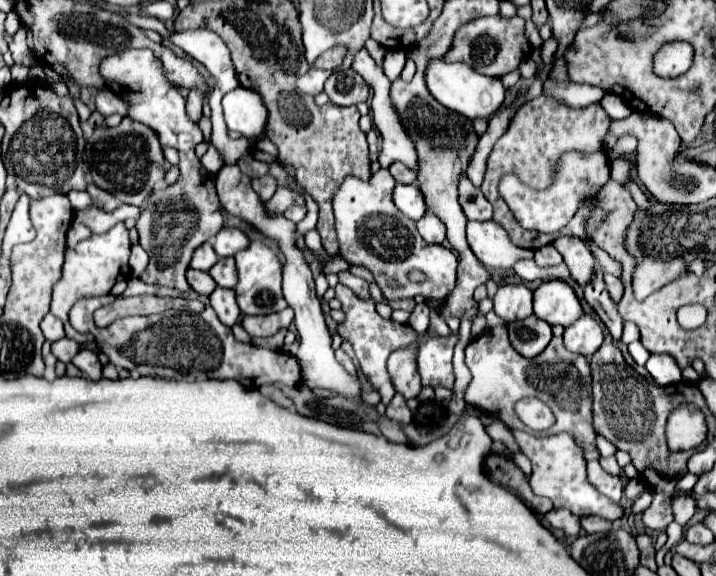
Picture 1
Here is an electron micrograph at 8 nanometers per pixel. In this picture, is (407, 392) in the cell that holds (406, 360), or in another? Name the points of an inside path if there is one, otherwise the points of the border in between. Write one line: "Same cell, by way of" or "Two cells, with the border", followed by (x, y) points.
Same cell, by way of (405, 389)

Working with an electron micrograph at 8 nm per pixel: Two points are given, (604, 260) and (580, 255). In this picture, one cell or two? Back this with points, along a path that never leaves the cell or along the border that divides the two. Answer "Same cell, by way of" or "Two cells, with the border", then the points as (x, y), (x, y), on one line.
Two cells, with the border (588, 241), (588, 246), (590, 247), (590, 250), (592, 251), (594, 258), (596, 259), (597, 266)

